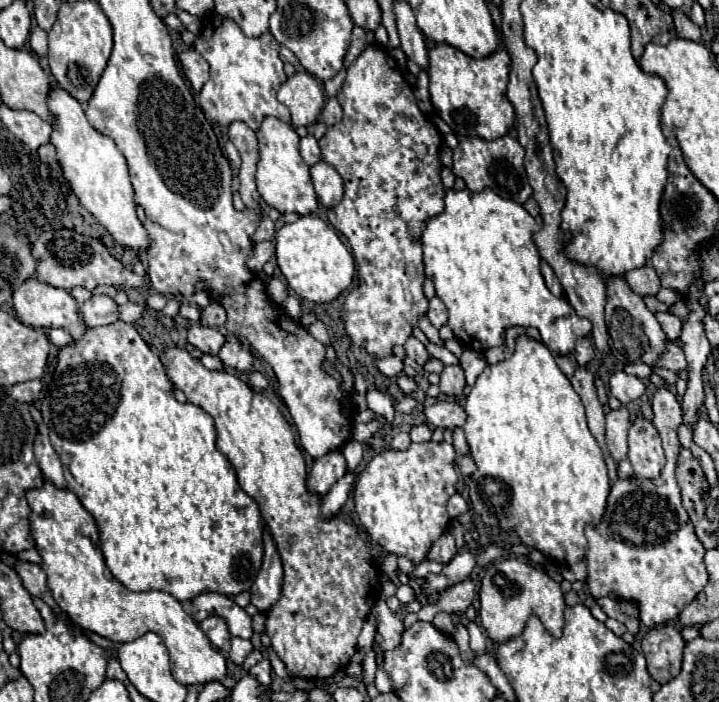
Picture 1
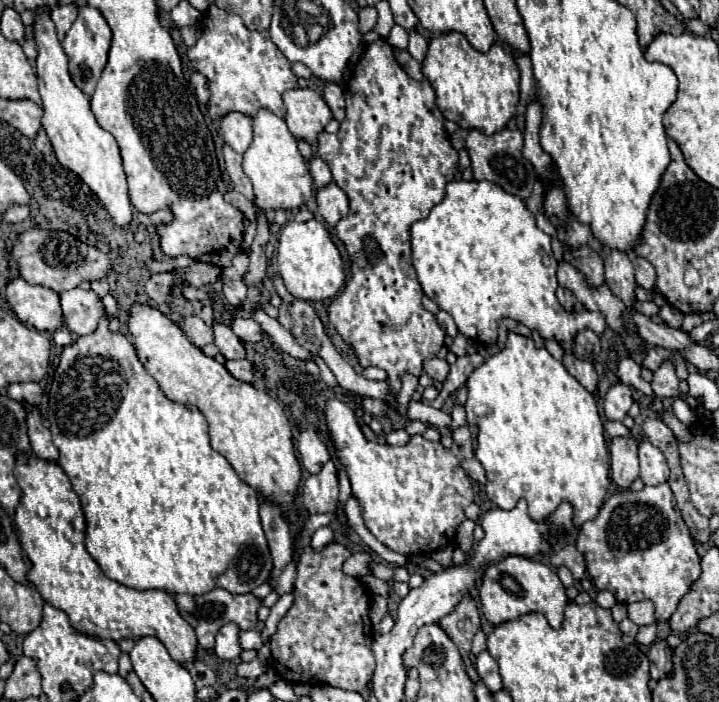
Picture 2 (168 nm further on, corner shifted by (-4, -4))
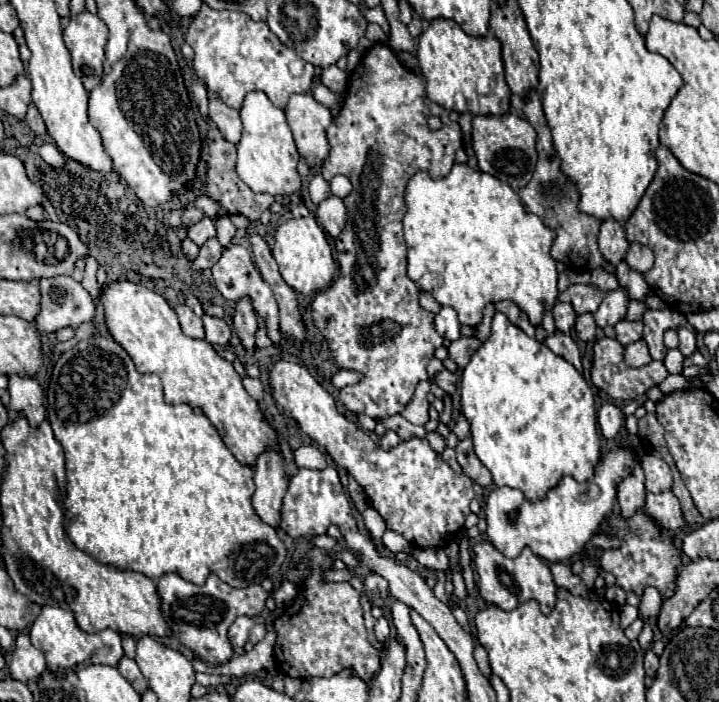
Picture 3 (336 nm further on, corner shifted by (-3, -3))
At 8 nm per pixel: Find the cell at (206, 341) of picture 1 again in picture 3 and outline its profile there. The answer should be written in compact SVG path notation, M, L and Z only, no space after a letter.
M177 305L175 307L175 313L177 313L179 323L181 323L181 329L183 329L183 333L187 337L193 337L193 339L203 339L205 337L201 317L197 317L187 305Z

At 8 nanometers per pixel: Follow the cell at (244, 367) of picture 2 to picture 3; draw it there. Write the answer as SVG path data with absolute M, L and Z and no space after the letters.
M245 375L245 377L243 377L243 387L247 389L247 393L249 393L253 399L257 399L259 403L263 401L263 385L261 385L259 379L251 379L249 375Z

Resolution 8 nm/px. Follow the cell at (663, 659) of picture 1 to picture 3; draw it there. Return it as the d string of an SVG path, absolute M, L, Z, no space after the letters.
M647 651L647 653L645 653L645 673L647 673L649 677L655 677L657 669L659 669L659 657L657 657L653 651Z

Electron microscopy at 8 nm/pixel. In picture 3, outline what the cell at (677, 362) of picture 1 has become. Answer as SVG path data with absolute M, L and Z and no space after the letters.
M643 339L635 341L635 343L629 343L625 347L625 363L629 367L643 367L643 365L649 365L651 363L651 355L649 355L649 347Z

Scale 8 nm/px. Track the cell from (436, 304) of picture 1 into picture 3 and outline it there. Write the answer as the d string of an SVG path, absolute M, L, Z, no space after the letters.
M443 307L437 315L435 315L435 327L437 331L449 339L449 341L457 341L459 335L459 321L457 321L457 313L451 307Z

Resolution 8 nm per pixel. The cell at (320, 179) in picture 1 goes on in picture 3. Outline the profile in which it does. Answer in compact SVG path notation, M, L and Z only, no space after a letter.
M335 195L323 199L317 205L315 217L331 237L337 237L341 233L343 225L345 225L345 219L347 219L347 211L345 211L343 199L335 197Z

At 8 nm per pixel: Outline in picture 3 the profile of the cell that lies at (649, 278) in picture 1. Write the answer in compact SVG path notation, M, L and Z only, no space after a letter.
M631 243L629 251L627 251L627 257L625 257L625 263L639 271L639 273L645 273L653 267L653 253L649 247L645 245L639 245L639 243Z

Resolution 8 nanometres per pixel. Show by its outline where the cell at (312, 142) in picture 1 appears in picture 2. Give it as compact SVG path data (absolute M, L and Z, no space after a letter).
M320 158L310 160L310 174L312 174L312 178L314 178L314 186L316 186L316 188L324 188L324 186L328 186L328 184L332 182L330 168L328 168L328 164L326 164L324 160L320 160Z

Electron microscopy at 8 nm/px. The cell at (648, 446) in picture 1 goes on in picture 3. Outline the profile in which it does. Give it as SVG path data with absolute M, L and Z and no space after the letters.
M645 453L641 457L641 467L645 471L645 487L647 487L647 491L661 493L661 491L671 489L671 483L673 483L671 469L661 457Z

